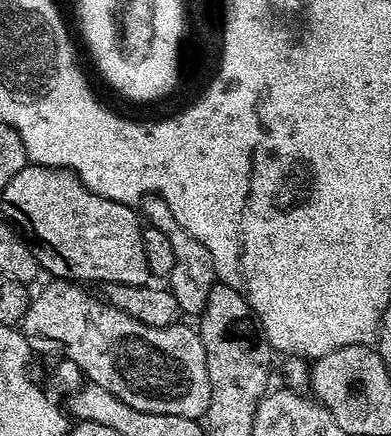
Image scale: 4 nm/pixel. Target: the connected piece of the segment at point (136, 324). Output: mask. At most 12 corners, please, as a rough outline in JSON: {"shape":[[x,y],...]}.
{"shape":[[50,280],[20,323],[140,412],[201,419],[193,325],[152,328]]}

